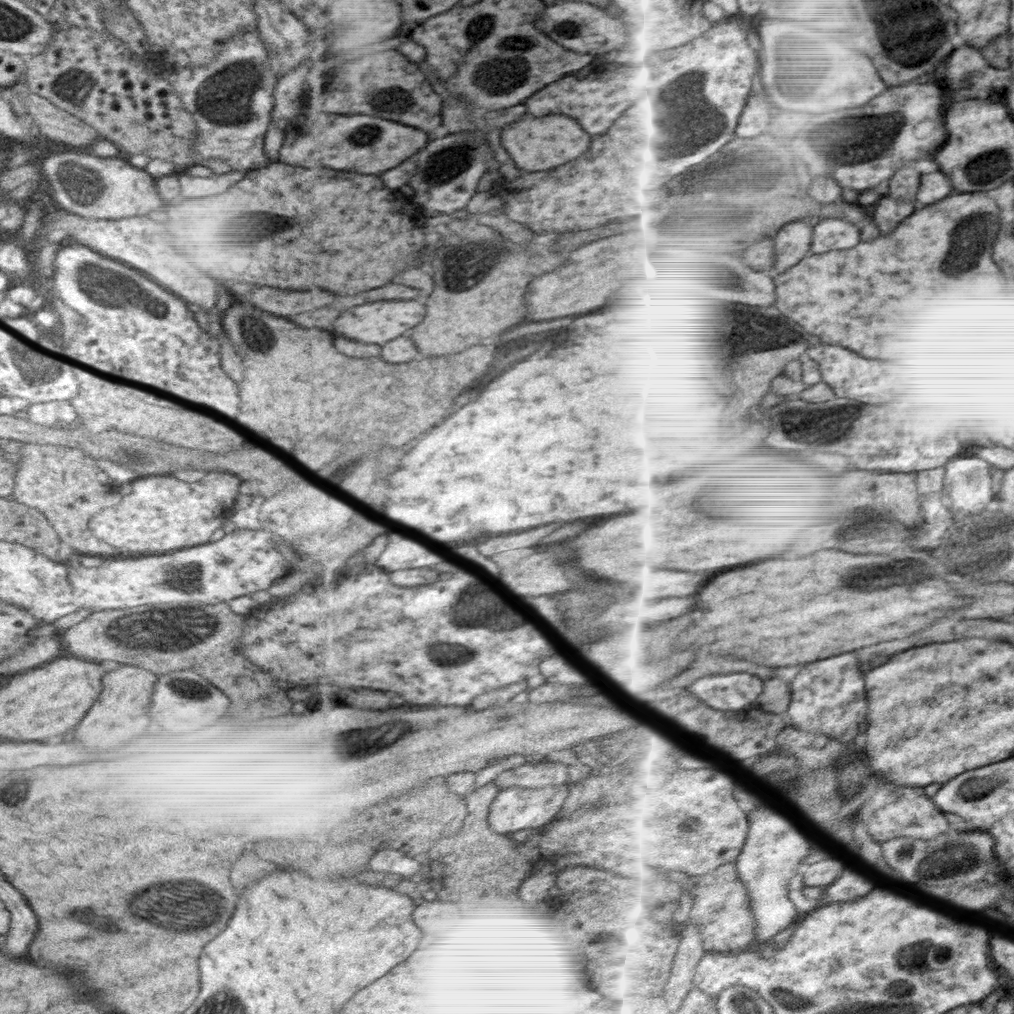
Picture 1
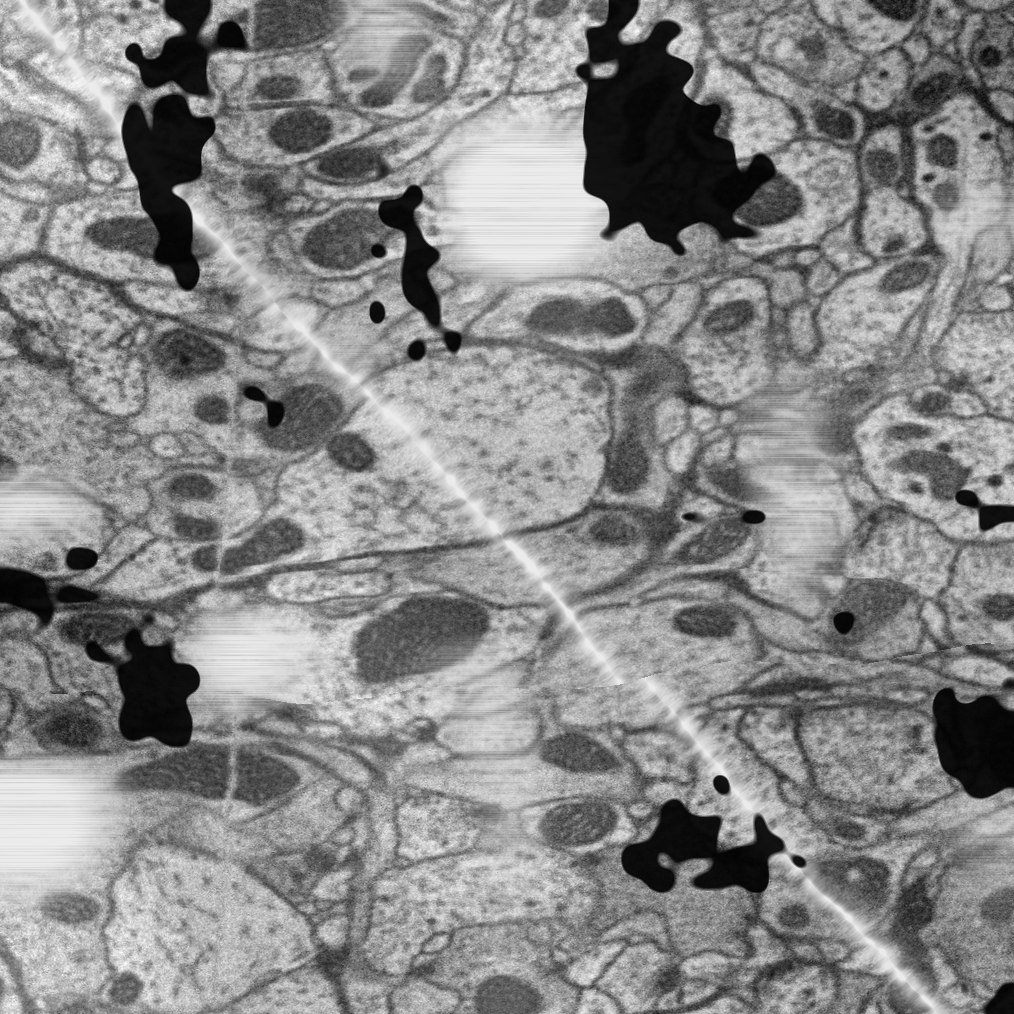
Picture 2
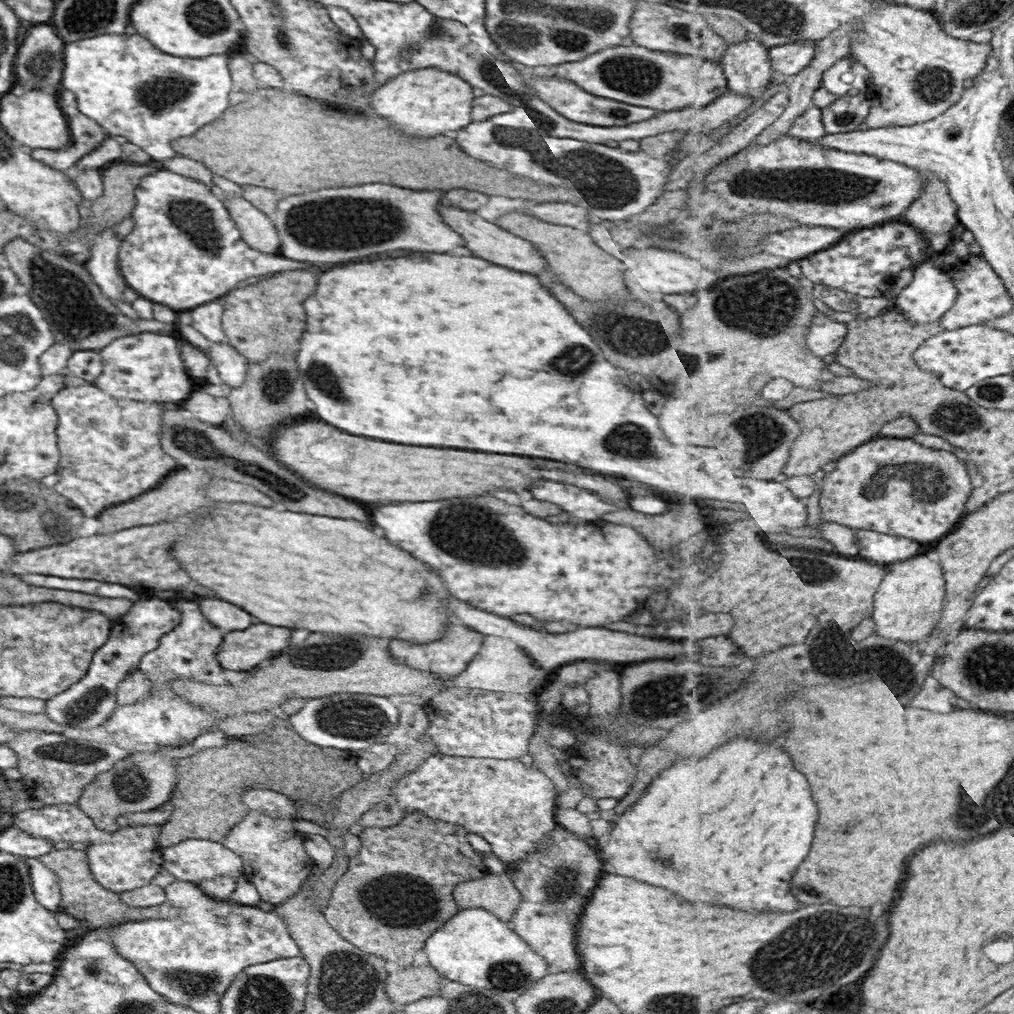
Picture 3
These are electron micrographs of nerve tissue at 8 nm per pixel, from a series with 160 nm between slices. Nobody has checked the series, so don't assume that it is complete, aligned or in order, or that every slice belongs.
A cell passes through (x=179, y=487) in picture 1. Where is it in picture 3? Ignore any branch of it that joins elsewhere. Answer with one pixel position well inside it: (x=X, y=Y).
(x=894, y=486)

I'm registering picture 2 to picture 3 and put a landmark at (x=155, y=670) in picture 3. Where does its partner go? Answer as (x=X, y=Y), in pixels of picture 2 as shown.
(x=757, y=776)

